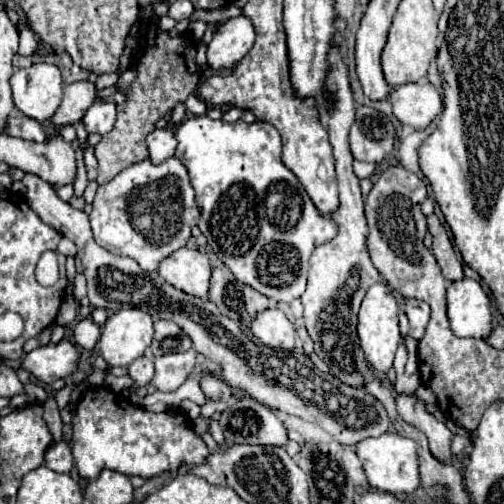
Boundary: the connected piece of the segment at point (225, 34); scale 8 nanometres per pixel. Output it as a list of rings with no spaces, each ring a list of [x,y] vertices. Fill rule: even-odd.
[[[239,15],[221,23],[207,47],[207,63],[211,69],[237,65],[255,43],[255,29],[249,17]]]

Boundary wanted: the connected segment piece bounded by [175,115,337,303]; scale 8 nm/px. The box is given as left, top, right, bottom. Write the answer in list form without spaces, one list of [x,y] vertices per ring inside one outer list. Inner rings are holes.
[[[203,115],[185,119],[175,137],[179,141],[175,157],[189,171],[201,211],[199,229],[207,237],[213,253],[233,271],[239,283],[253,287],[265,297],[283,303],[301,297],[307,283],[309,257],[317,245],[325,245],[337,235],[337,225],[315,209],[299,179],[283,165],[279,131],[263,121],[223,123]]]

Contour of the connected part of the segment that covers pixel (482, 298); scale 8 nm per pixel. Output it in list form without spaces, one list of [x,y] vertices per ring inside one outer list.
[[[467,277],[447,287],[447,315],[457,337],[487,339],[493,329],[489,295],[477,281]]]

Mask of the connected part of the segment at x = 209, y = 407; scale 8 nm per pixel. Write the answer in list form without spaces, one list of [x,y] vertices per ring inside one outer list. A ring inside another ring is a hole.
[[[207,400],[207,403],[201,407],[200,416],[210,418],[216,412],[223,412],[229,406],[228,402]]]

